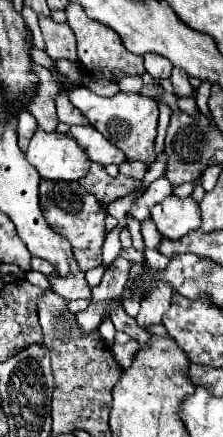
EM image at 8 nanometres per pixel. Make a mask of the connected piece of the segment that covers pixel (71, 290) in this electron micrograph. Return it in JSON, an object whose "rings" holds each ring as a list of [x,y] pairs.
{"rings":[[[71,258],[71,268],[69,268],[69,276],[67,278],[65,276],[63,278],[61,276],[57,276],[57,278],[49,276],[49,282],[53,286],[53,292],[63,296],[65,300],[79,300],[79,298],[87,298],[89,300],[91,298],[91,286],[87,284],[85,274],[79,268],[75,258]]]}

